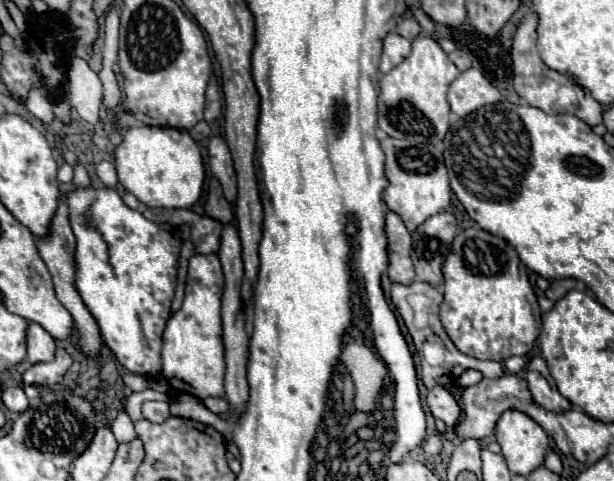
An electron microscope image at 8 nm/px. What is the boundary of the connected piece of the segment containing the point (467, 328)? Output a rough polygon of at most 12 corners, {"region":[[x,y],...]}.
{"region":[[455,237],[439,315],[459,351],[529,353],[541,309],[515,247]]}

